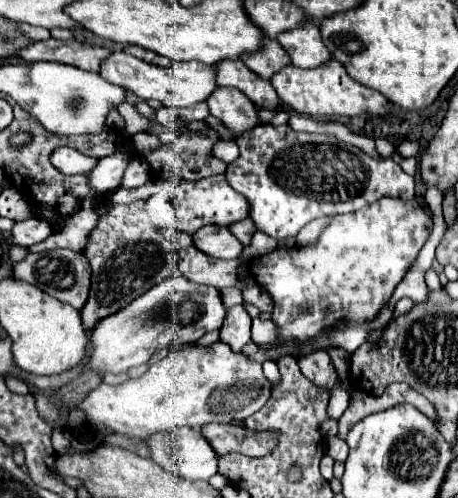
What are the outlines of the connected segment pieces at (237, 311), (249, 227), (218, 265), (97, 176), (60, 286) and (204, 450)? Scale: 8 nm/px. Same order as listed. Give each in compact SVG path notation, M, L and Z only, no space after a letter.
M234 305L226 311L224 325L220 327L220 339L230 345L232 351L242 353L244 345L250 341L250 323L252 317L248 315L244 305Z
M250 217L242 219L240 223L232 223L228 229L234 233L234 237L236 237L236 239L238 239L242 245L248 245L248 243L250 243L250 237L252 237L252 233L256 231L256 227L254 227L254 221L250 221Z
M194 245L182 249L178 253L178 257L180 257L178 269L190 281L196 281L202 285L212 285L216 289L234 287L238 283L238 277L236 277L238 261L214 259L214 257L198 251Z
M108 155L106 159L100 159L90 173L90 185L102 193L118 189L122 185L122 177L128 163L130 159L126 159L126 155Z
M52 249L52 251L44 251L44 253L28 253L24 261L14 265L14 277L28 281L32 285L36 285L38 289L46 291L48 295L56 297L62 303L72 305L74 309L82 309L86 299L88 299L88 291L90 291L90 263L84 257L84 253L74 253L70 249Z
M178 429L170 433L154 433L148 443L152 451L152 459L170 473L176 473L190 481L208 481L212 475L218 473L218 455L210 447L208 439L196 429Z

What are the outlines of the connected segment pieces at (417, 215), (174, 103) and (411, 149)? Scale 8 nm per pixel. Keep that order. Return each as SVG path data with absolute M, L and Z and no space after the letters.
M382 197L378 199L378 203L370 203L370 207L364 207L362 211L336 215L332 223L324 229L324 233L318 237L316 249L274 249L272 253L252 259L250 273L258 281L258 285L274 299L272 321L280 329L280 339L276 343L264 345L262 349L270 349L288 339L296 339L302 343L300 351L294 353L294 357L298 357L308 351L314 351L314 347L310 345L310 339L314 335L328 331L340 321L364 321L374 317L388 301L394 287L402 281L406 269L416 259L430 231L432 217L418 203L418 199L404 201L394 197Z
M112 51L108 55L108 59L102 61L100 75L106 81L136 93L140 99L158 99L170 109L200 103L216 89L212 65L206 65L200 61L186 61L186 63L174 63L172 67L158 67L158 65L150 65L142 59L136 59L132 55L126 55L124 51Z
M404 141L398 147L398 151L404 158L418 157L420 155L420 143L418 141Z

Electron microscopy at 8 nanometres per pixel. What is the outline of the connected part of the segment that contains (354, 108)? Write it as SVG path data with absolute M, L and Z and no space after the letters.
M330 59L330 63L326 63L326 67L314 67L314 69L300 69L294 65L286 65L286 67L282 67L282 71L278 71L270 77L270 83L274 85L278 97L286 105L290 105L298 113L306 113L312 117L330 117L330 115L354 117L354 115L362 115L362 113L386 115L390 109L384 95L350 79L344 65L338 63L336 59Z

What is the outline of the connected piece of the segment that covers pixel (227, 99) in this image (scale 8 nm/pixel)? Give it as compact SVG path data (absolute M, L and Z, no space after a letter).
M218 87L218 91L206 99L206 105L210 109L210 115L220 119L236 137L260 125L254 103L250 103L242 91L234 91L232 87Z

